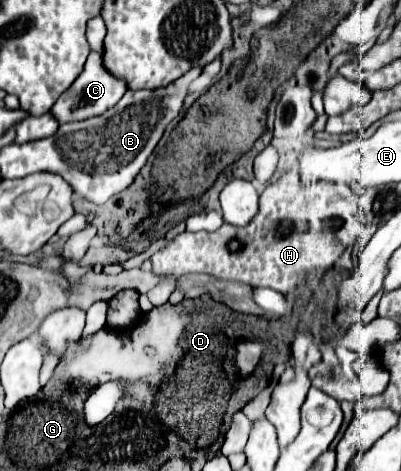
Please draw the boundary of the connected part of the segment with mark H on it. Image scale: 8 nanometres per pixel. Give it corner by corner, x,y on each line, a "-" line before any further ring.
288,170
278,182
264,188
260,194
260,214
250,222
250,226
238,228
224,224
216,232
182,232
170,240
162,250
150,256
152,272
162,280
148,292
148,298
154,306
168,302
168,296
176,288
176,280
184,274
210,274
218,280
240,280
256,288
274,288
284,296
290,296
298,286
306,282
306,274
328,270
348,246
354,246
360,230
366,226
364,212
352,202
356,194
346,184
314,184
312,188
302,188
298,178

